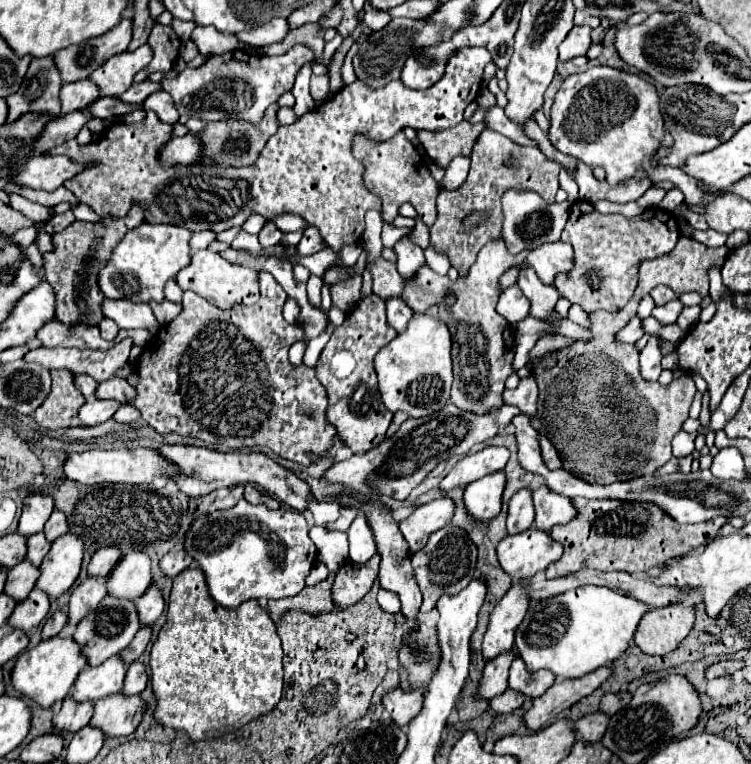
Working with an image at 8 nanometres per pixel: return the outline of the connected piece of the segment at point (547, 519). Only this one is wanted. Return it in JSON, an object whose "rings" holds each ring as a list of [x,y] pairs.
{"rings":[[[539,486],[533,490],[533,502],[535,502],[535,526],[539,530],[551,530],[557,524],[567,524],[577,514],[577,506],[551,490],[547,486]]]}

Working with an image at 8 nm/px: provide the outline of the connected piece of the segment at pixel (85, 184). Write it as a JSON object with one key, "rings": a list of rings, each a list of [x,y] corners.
{"rings":[[[465,46],[463,50],[455,50],[451,54],[445,74],[437,84],[423,92],[415,92],[407,86],[403,86],[401,80],[389,82],[385,88],[369,90],[361,80],[341,88],[337,94],[333,94],[327,102],[313,108],[311,112],[303,114],[297,122],[289,126],[281,126],[263,148],[259,160],[249,168],[209,168],[209,166],[175,166],[175,168],[163,168],[157,162],[157,150],[171,138],[171,124],[159,122],[155,112],[147,112],[147,120],[143,124],[127,124],[117,122],[109,126],[95,142],[81,146],[77,140],[67,140],[65,144],[45,152],[43,156],[57,156],[63,154],[71,158],[73,162],[85,164],[85,170],[79,172],[75,178],[67,180],[65,186],[79,198],[79,202],[91,206],[99,216],[125,216],[131,202],[139,202],[145,206],[151,214],[151,222],[163,222],[163,224],[175,224],[189,230],[213,230],[221,232],[231,226],[241,226],[249,214],[261,214],[265,220],[273,220],[279,214],[299,214],[305,218],[311,226],[315,226],[325,244],[333,248],[335,252],[341,252],[345,244],[355,244],[363,230],[365,230],[365,212],[377,210],[381,212],[381,198],[377,194],[371,194],[371,190],[365,188],[363,182],[363,164],[353,156],[351,144],[357,134],[367,136],[373,142],[385,142],[393,138],[401,128],[411,126],[415,130],[447,130],[463,122],[463,110],[471,100],[477,98],[481,80],[483,80],[483,68],[491,60],[491,54],[483,48]]]}

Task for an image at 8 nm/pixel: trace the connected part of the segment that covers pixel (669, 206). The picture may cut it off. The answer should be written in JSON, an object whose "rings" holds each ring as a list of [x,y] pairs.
{"rings":[[[676,187],[666,193],[658,207],[668,213],[673,213],[674,209],[682,202],[684,202],[684,195]]]}

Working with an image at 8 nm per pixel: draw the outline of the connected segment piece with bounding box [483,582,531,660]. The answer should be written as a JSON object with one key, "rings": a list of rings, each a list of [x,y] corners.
{"rings":[[[525,582],[509,588],[505,598],[491,612],[489,628],[487,628],[485,640],[483,640],[485,660],[495,658],[503,650],[513,648],[515,630],[517,630],[519,622],[523,622],[523,618],[529,610],[529,604],[531,604],[531,598],[527,598]]]}

